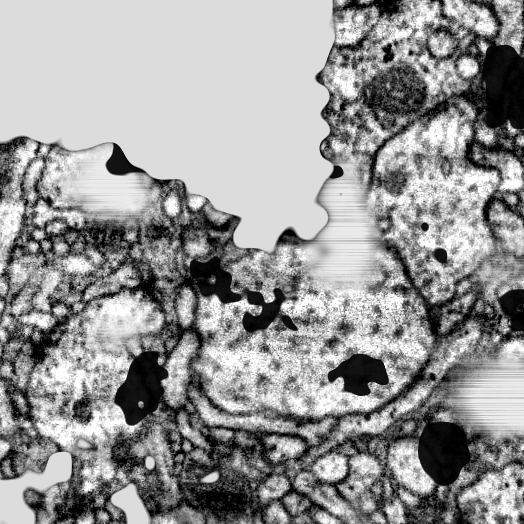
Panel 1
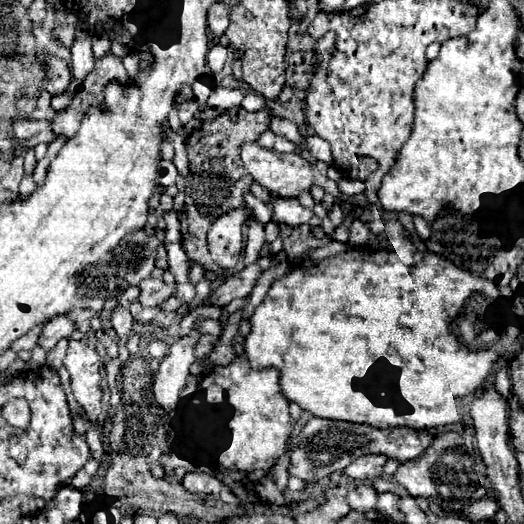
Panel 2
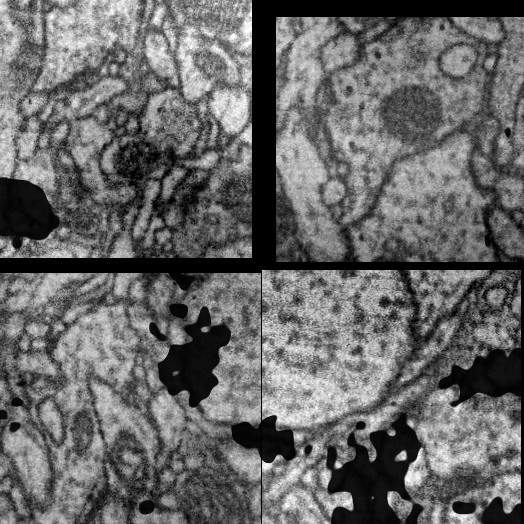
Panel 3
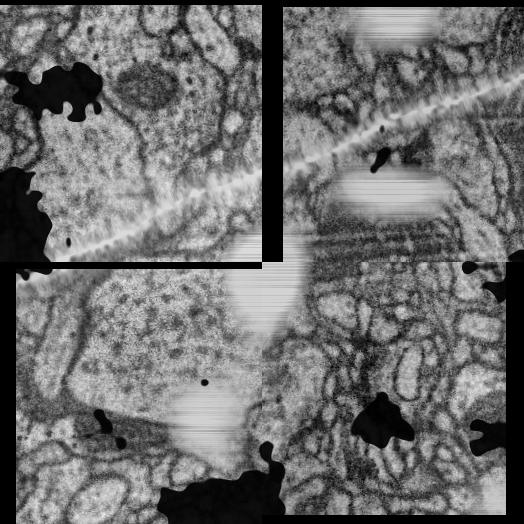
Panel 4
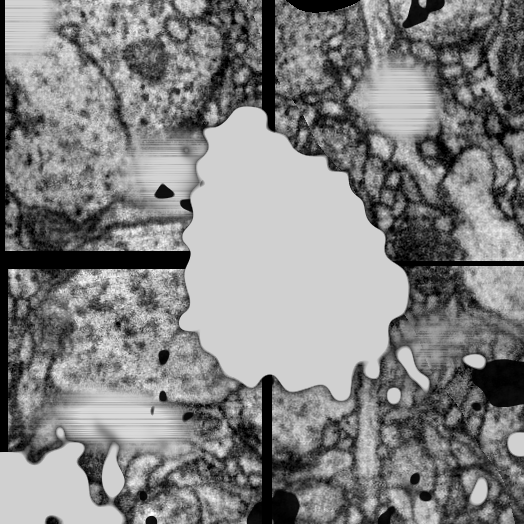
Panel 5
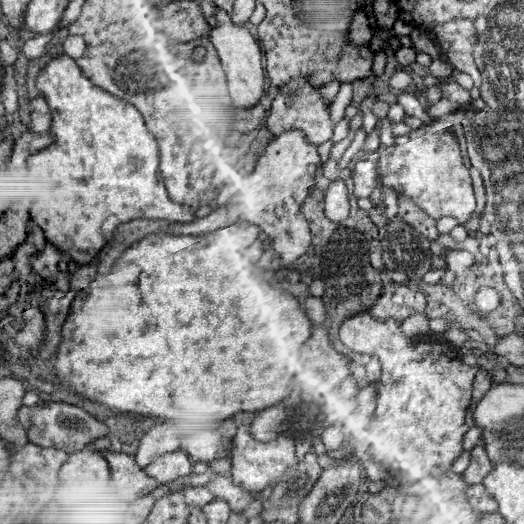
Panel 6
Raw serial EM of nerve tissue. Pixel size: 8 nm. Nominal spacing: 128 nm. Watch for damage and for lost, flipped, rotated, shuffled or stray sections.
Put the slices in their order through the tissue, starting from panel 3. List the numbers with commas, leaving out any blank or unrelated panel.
3, 1, 6, 4, 5, 2

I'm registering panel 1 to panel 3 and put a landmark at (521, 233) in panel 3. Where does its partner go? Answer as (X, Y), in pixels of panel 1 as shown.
(508, 217)

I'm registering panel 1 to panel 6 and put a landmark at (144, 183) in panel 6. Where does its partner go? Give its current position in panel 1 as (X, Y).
(389, 197)

